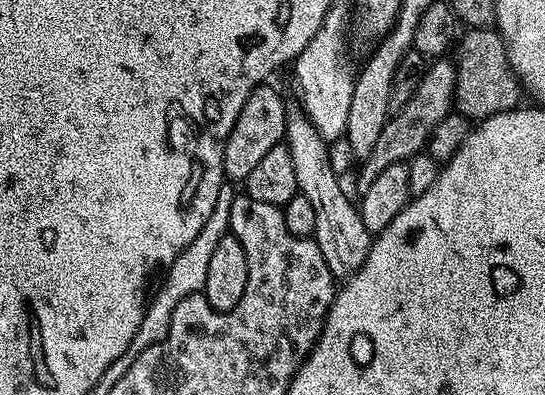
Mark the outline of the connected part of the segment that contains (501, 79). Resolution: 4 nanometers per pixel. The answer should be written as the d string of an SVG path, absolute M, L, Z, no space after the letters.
M493 27L463 31L456 44L456 52L457 48L458 57L452 60L456 70L454 108L467 120L487 120L492 114L511 112L523 103L524 89L510 68L506 44Z

